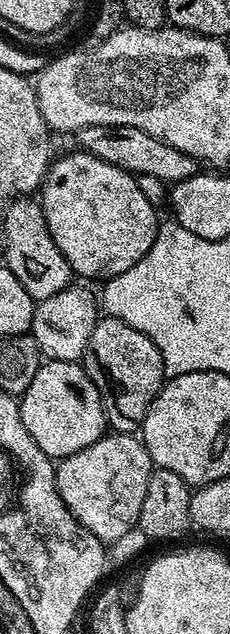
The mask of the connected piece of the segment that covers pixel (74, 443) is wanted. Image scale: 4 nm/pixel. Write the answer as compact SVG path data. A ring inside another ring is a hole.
M45 359L34 374L34 382L19 397L22 426L34 438L38 450L53 458L63 458L94 446L109 427L100 391L79 363Z

